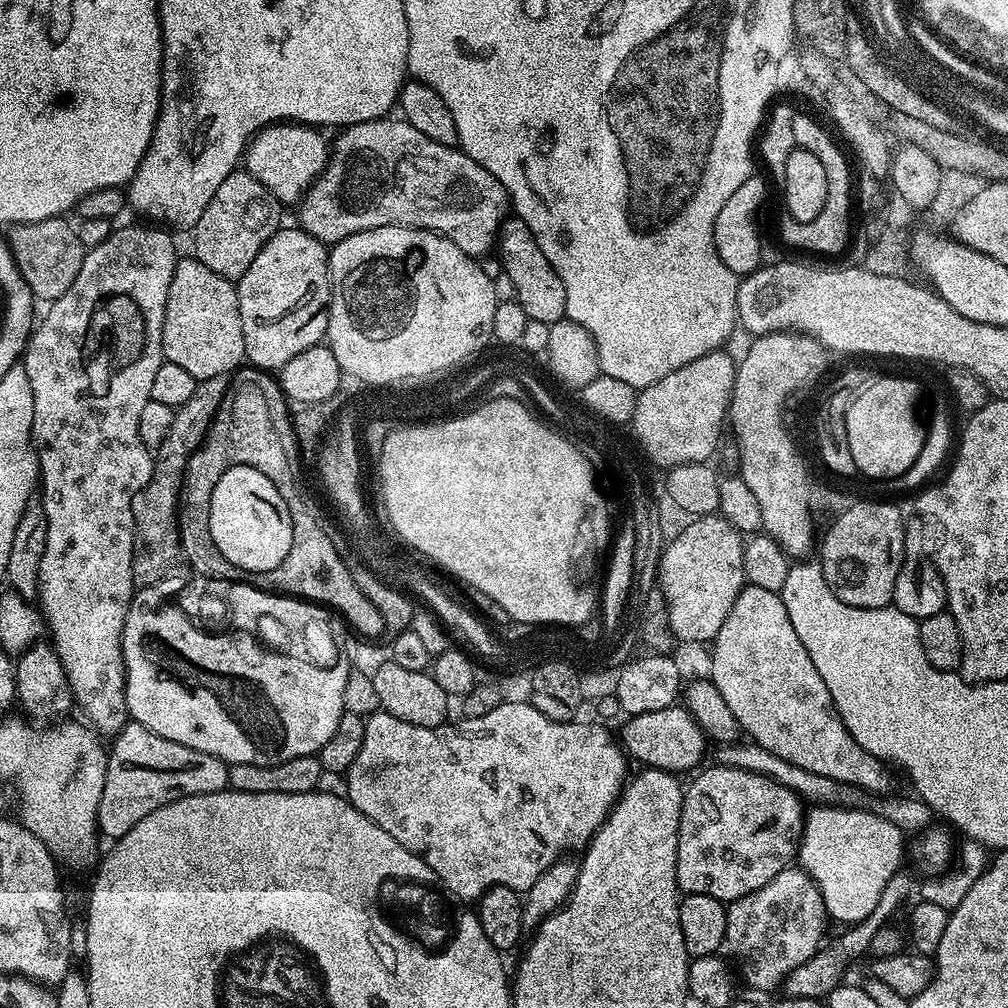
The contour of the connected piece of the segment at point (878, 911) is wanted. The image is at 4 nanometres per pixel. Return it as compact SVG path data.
M900 868L888 880L886 886L883 887L882 894L879 895L877 905L866 918L860 920L857 924L849 925L838 938L830 944L829 942L825 943L806 963L789 974L782 985L783 993L789 999L825 999L843 981L846 966L869 953L871 939L874 938L880 928L885 927L891 921L889 919L894 912L909 896L911 890L913 893L915 889L916 884L915 882L913 884L911 874L905 870Z

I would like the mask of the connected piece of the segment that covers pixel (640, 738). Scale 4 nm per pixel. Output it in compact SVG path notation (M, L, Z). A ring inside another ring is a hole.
M684 707L650 710L650 714L628 716L625 721L620 736L618 732L618 743L635 763L637 760L640 766L661 768L673 774L691 773L701 767L700 759L704 756L706 737L698 722L694 722Z

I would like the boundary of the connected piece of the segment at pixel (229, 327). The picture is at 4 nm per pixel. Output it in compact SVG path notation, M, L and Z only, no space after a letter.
M177 259L166 298L162 346L165 361L182 366L197 382L214 378L214 374L228 376L240 363L243 365L246 357L236 284L222 274L214 274L214 270L200 260Z

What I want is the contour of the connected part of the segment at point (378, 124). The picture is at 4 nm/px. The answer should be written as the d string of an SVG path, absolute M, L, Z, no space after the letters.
M381 118L349 124L341 131L344 133L334 140L334 151L328 167L314 181L298 205L299 227L321 240L325 246L337 244L350 234L382 226L421 228L446 237L467 256L484 258L491 248L493 251L497 247L500 225L510 212L508 192L502 182L498 182L490 170L478 166L478 162L460 151L459 147L439 145L433 139L426 138L405 119L392 119Z

